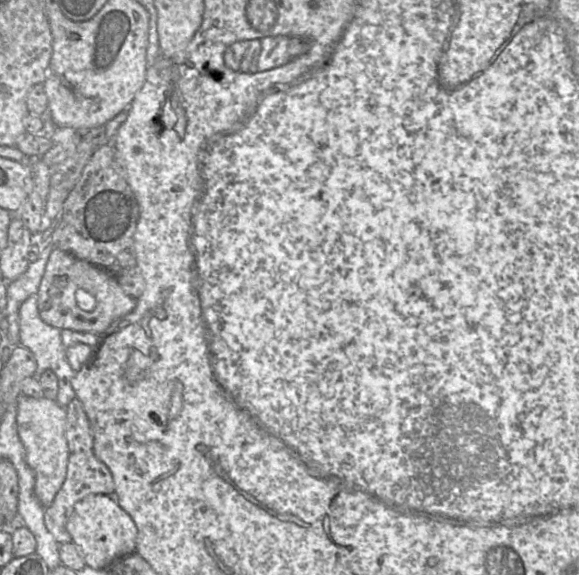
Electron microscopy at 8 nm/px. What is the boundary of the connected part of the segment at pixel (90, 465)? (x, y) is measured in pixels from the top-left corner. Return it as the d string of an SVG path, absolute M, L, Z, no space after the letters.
M77 397L67 406L66 439L69 449L66 479L52 504L45 508L44 512L45 526L59 545L72 542L71 535L67 531L67 523L77 502L93 494L113 496L115 491L111 471L94 454L90 421L82 402Z

